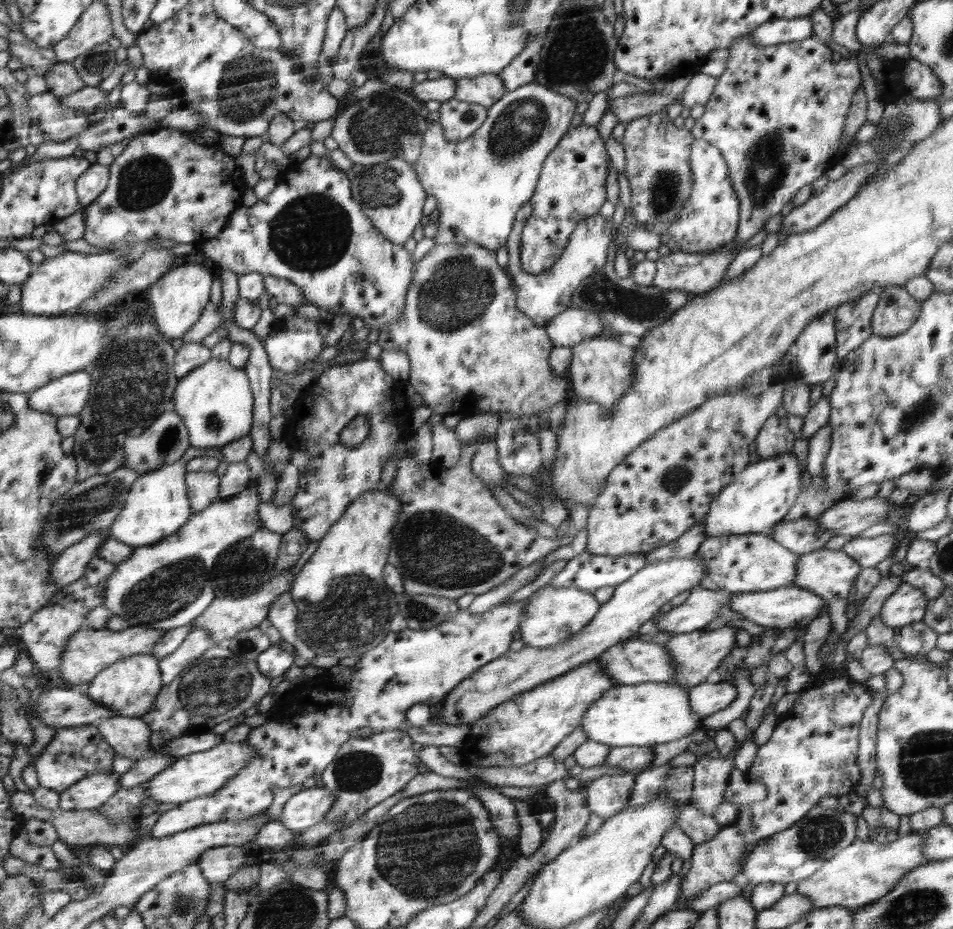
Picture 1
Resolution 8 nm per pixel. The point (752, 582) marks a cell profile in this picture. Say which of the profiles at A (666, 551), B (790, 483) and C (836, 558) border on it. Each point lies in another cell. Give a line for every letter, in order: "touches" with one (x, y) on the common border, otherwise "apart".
A: touches (700, 545)
B: touches (735, 533)
C: touches (797, 570)

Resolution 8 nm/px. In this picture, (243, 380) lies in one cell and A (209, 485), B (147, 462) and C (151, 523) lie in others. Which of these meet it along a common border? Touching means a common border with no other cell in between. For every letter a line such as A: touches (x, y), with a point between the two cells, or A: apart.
A: apart
B: touches (183, 425)
C: touches (203, 447)

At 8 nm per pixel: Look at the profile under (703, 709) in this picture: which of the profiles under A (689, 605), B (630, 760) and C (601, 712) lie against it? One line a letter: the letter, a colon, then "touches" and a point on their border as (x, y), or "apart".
A: apart
B: apart
C: touches (693, 706)

